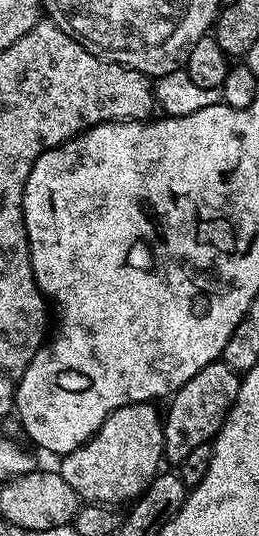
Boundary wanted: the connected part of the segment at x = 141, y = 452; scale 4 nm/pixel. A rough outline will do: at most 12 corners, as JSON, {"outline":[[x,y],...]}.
{"outline":[[113,411],[59,472],[84,502],[134,502],[161,471],[163,417]]}

